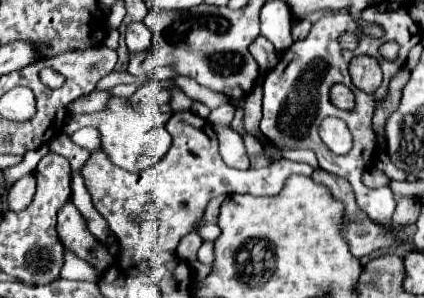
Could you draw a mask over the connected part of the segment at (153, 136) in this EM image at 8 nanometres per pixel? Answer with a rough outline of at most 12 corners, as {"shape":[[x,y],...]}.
{"shape":[[111,96],[99,112],[69,114],[65,134],[97,128],[111,162],[129,172],[171,148],[167,104]]}

